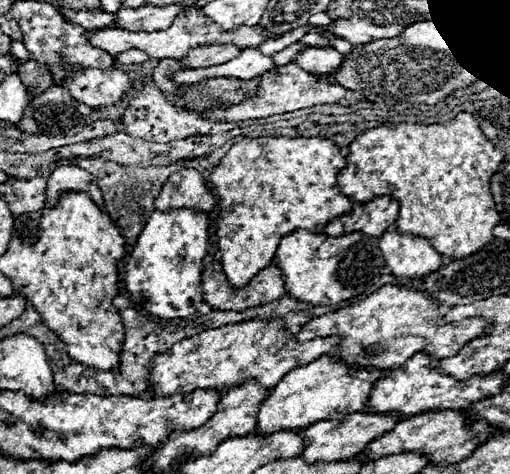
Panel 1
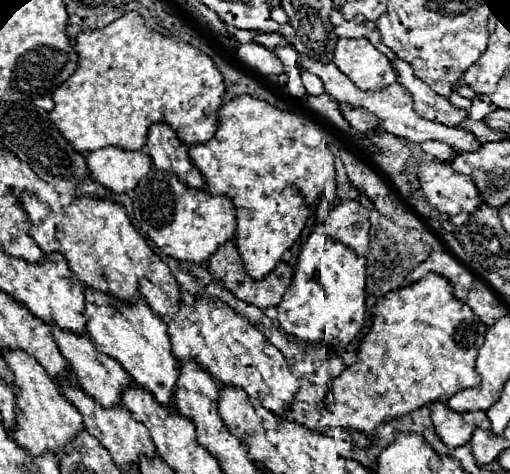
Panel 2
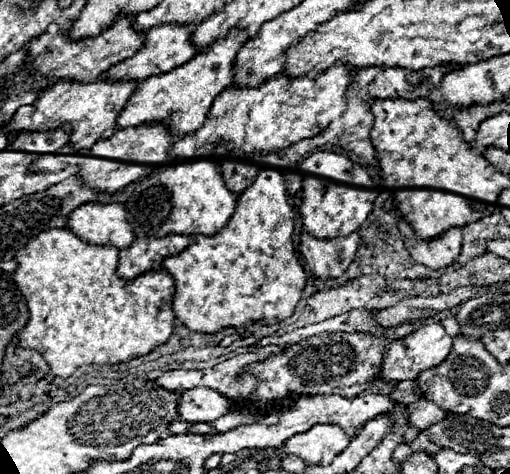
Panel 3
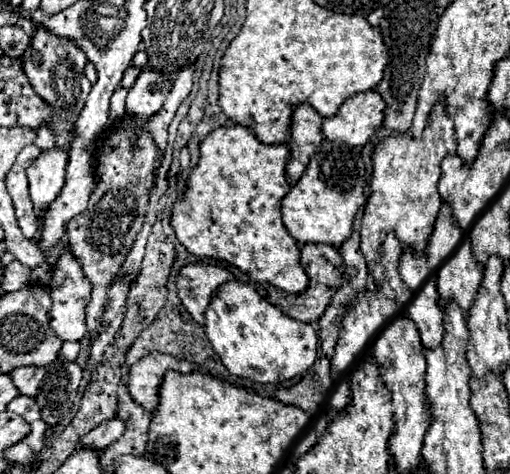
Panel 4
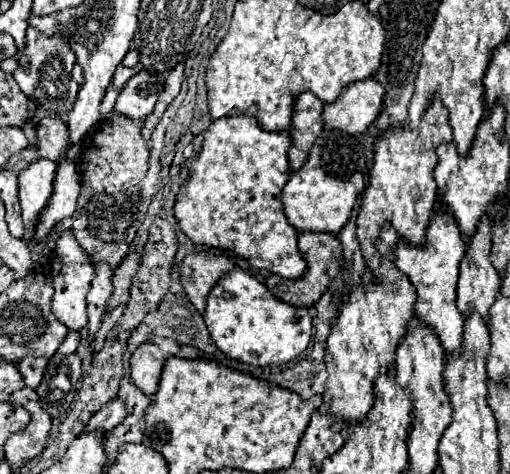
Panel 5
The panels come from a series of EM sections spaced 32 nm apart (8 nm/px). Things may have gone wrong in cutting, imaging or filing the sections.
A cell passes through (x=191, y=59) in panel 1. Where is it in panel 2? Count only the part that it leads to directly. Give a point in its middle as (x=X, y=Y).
(x=357, y=118)

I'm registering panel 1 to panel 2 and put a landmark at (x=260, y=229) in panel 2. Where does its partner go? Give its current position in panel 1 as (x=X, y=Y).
(x=253, y=245)

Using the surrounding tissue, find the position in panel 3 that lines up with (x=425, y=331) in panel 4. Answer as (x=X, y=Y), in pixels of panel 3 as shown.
(x=237, y=42)

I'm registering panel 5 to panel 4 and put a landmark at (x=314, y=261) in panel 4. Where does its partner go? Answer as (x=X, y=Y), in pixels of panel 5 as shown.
(x=311, y=247)

